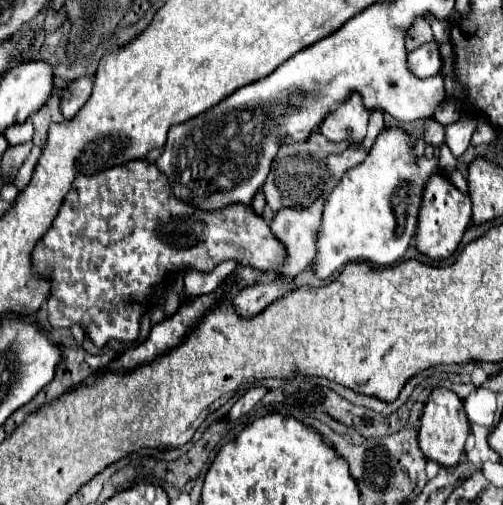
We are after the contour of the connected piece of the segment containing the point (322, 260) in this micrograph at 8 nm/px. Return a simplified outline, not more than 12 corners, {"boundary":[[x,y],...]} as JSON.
{"boundary":[[384,130],[326,196],[314,274],[392,266],[438,158]]}

